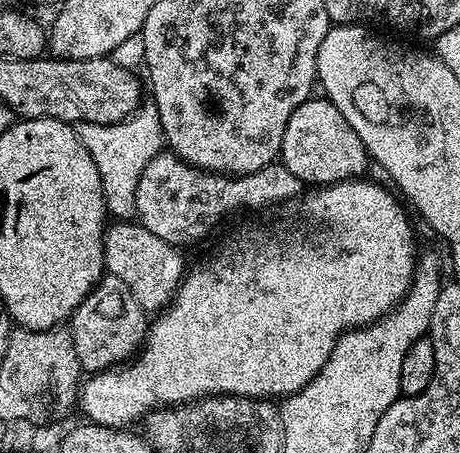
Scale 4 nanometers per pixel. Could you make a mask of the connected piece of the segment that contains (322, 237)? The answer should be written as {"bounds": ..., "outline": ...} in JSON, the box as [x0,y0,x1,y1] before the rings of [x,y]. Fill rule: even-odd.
{"bounds":[78,178,418,430],"outline":[[[368,178],[326,184],[315,190],[305,191],[299,197],[298,203],[285,203],[273,220],[264,220],[261,224],[248,224],[245,228],[238,229],[209,260],[202,261],[197,268],[187,269],[184,281],[176,291],[171,304],[151,321],[148,337],[145,338],[144,346],[135,359],[120,365],[119,368],[107,368],[104,372],[89,375],[83,381],[78,397],[79,411],[84,411],[88,415],[85,417],[91,423],[99,424],[101,428],[124,430],[132,426],[135,420],[143,421],[149,412],[154,412],[157,408],[191,404],[192,401],[206,396],[283,398],[302,390],[320,373],[340,336],[354,328],[363,328],[365,324],[380,320],[399,304],[412,285],[412,276],[418,263],[416,236],[412,233],[411,222],[408,221],[409,209],[402,203],[401,197],[395,191],[392,192],[387,192],[380,184],[371,184]]]}

